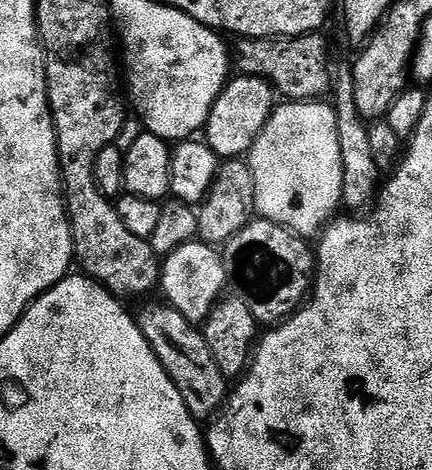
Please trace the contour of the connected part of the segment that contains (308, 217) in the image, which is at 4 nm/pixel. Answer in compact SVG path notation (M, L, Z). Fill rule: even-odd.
M281 102L256 138L256 143L246 156L246 162L254 177L254 205L259 218L274 221L301 239L311 240L332 222L339 212L336 210L341 210L342 153L338 149L336 108L331 102Z

